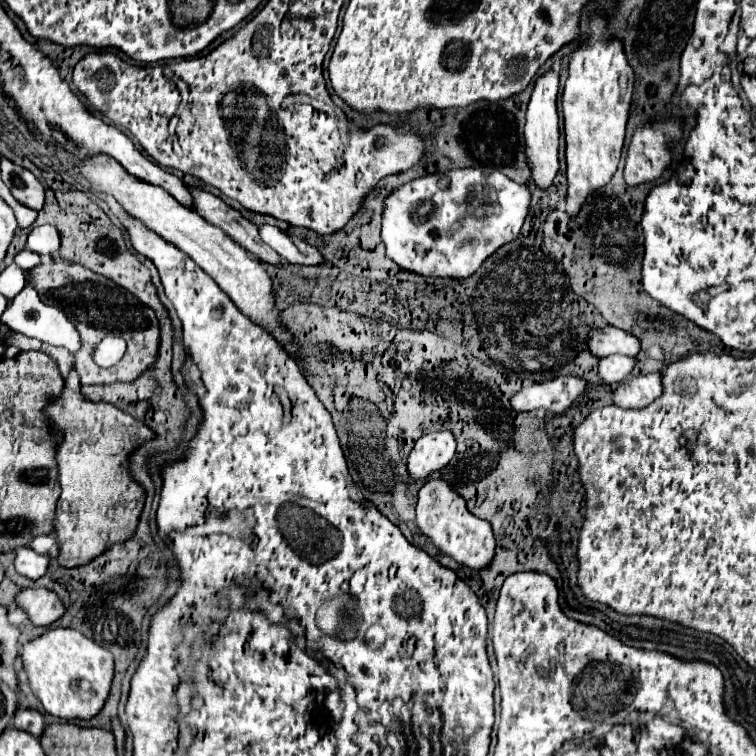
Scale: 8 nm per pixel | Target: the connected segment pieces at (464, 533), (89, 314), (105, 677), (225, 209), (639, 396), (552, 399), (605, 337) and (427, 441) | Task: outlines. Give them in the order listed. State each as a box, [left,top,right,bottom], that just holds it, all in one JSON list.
[[416,478,496,568],[32,262,160,384],[20,628,114,720],[190,188,284,268],[612,374,662,408],[510,376,586,412],[586,326,640,356],[408,432,456,478]]

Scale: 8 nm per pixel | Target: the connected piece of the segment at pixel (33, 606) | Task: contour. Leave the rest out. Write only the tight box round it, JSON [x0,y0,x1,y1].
[16,588,66,626]

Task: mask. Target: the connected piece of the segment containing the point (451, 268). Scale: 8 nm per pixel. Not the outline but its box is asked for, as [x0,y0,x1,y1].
[382,168,530,280]

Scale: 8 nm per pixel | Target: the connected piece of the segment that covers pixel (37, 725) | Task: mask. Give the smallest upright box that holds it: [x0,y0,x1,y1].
[14,708,46,736]

